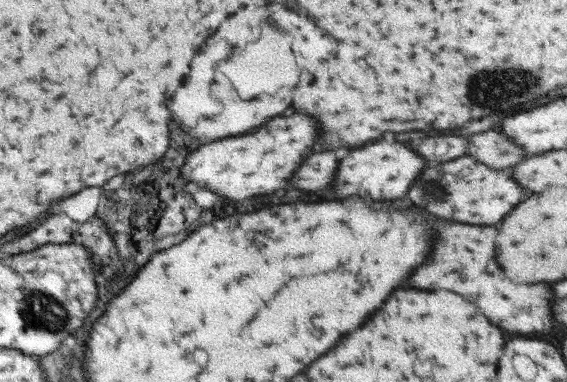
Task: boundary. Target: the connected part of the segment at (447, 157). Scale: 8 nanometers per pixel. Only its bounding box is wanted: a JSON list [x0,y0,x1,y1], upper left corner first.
[411,133,469,164]

